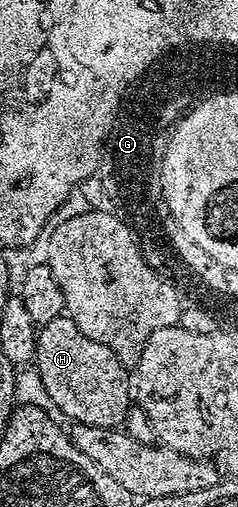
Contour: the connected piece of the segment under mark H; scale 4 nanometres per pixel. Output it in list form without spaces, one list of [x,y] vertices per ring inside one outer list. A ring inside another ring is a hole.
[[[67,314],[59,315],[37,330],[35,367],[49,401],[72,423],[119,428],[133,406],[134,391],[130,386],[129,368],[120,363],[116,354],[106,349],[106,345],[90,341],[90,337],[86,337],[86,333],[82,333],[82,329],[78,329],[78,325],[74,325],[74,321]]]

